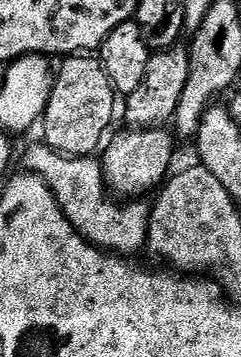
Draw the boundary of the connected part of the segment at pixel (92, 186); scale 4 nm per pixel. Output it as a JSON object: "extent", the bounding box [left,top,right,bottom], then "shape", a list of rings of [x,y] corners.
{"extent":[26,145,151,257],"shape":[[[38,145],[27,151],[26,170],[32,175],[38,175],[45,185],[55,195],[63,216],[73,225],[73,229],[82,235],[87,242],[92,243],[100,251],[114,253],[120,257],[135,257],[139,250],[147,247],[147,230],[151,224],[151,207],[143,201],[116,201],[109,197],[107,182],[103,180],[103,164],[95,157],[72,157],[62,155],[52,147]]]}

